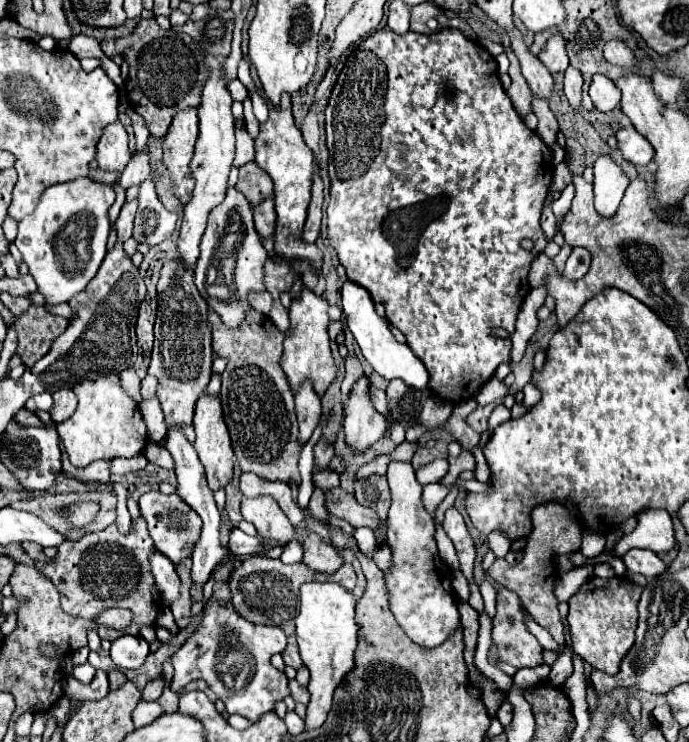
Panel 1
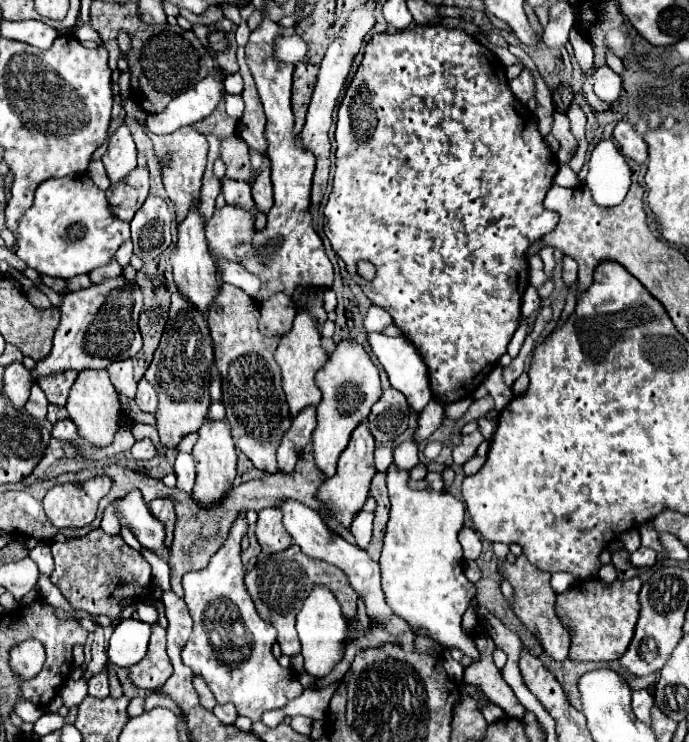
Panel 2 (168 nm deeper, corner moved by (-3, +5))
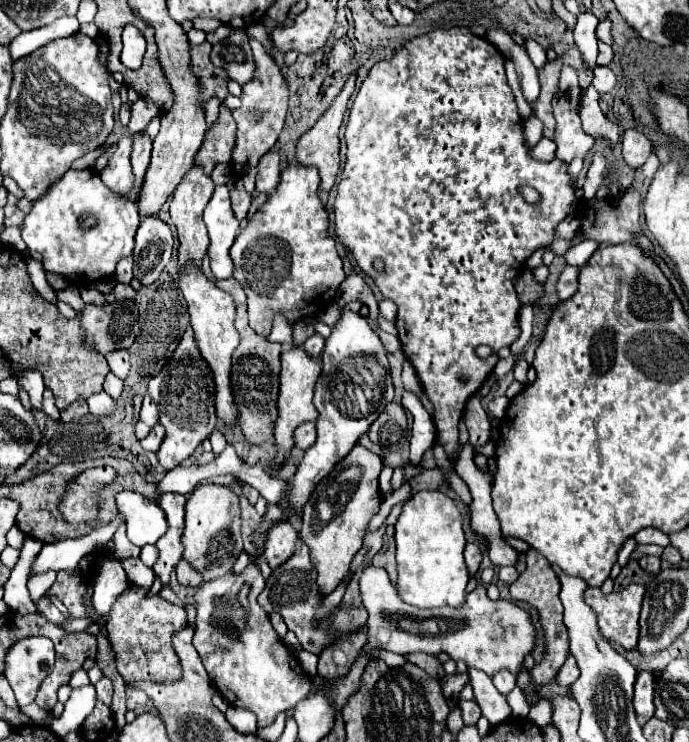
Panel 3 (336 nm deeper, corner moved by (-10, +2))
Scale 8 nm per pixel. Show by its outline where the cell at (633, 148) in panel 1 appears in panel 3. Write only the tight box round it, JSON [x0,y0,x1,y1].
[621,129,651,169]

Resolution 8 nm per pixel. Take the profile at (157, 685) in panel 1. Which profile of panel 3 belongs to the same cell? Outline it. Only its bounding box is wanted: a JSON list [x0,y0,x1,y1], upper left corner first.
[107,583,187,683]

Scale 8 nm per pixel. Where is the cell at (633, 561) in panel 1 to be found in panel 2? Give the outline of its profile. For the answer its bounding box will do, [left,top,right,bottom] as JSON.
[630,546,658,568]

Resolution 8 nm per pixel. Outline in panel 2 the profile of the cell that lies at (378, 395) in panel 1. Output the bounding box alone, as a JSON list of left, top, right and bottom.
[312,342,382,474]

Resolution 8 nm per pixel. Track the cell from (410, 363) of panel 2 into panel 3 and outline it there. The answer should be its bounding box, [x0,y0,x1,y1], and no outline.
[403,391,435,465]

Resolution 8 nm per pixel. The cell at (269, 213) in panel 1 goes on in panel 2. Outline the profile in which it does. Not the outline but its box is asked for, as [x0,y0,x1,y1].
[252,158,272,214]

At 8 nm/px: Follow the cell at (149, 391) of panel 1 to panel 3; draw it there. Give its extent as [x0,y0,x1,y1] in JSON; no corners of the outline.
[140,395,159,427]

